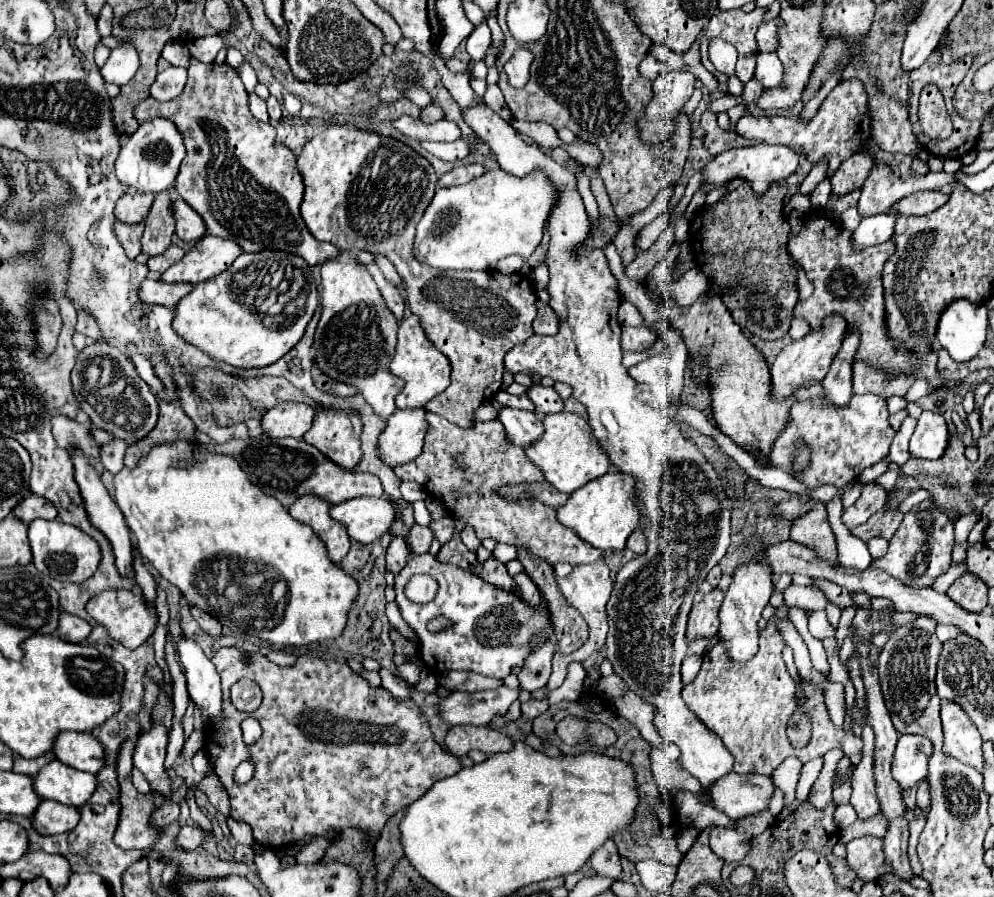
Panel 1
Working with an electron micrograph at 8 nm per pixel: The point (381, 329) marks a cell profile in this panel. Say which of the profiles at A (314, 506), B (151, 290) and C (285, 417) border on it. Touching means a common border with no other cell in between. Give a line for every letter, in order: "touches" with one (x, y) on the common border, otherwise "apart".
A: apart
B: apart
C: apart

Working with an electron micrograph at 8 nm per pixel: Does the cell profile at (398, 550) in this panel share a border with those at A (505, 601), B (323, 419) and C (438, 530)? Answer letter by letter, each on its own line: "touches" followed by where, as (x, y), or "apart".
A: touches (403, 566)
B: apart
C: apart

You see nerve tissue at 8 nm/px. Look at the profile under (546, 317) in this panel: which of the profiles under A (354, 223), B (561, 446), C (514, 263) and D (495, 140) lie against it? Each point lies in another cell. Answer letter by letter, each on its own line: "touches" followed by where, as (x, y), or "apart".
A: touches (534, 317)
B: apart
C: apart
D: touches (557, 326)

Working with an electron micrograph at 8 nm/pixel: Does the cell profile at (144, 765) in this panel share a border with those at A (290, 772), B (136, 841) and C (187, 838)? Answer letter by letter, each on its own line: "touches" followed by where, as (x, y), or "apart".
A: apart
B: touches (132, 753)
C: apart

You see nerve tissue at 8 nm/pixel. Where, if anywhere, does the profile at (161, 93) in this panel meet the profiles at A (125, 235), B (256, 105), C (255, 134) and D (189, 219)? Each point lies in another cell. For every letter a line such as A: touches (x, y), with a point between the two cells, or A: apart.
A: apart
B: apart
C: touches (175, 96)
D: apart

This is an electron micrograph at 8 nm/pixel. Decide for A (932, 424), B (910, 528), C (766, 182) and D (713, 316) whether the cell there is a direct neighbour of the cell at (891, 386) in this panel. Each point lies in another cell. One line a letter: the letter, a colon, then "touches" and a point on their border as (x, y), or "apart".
A: apart
B: apart
C: apart
D: apart

